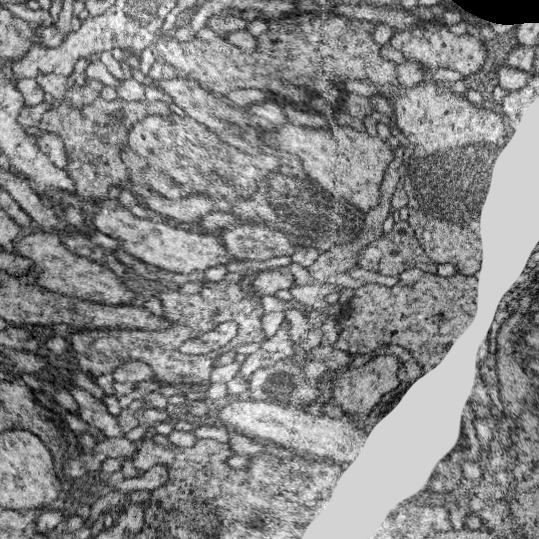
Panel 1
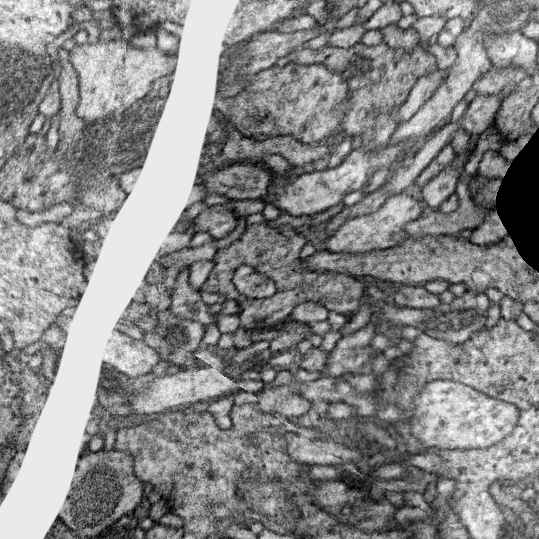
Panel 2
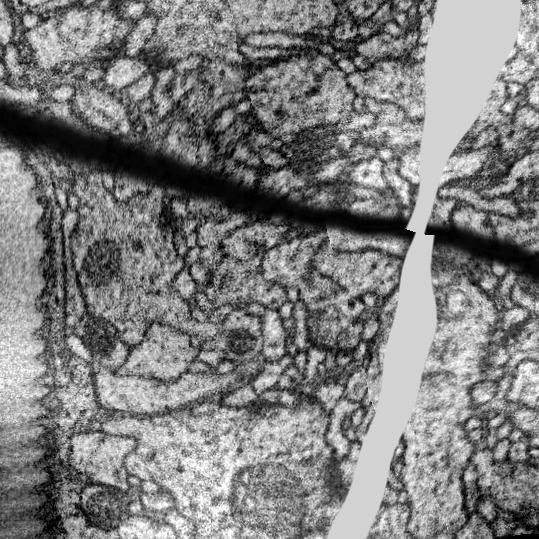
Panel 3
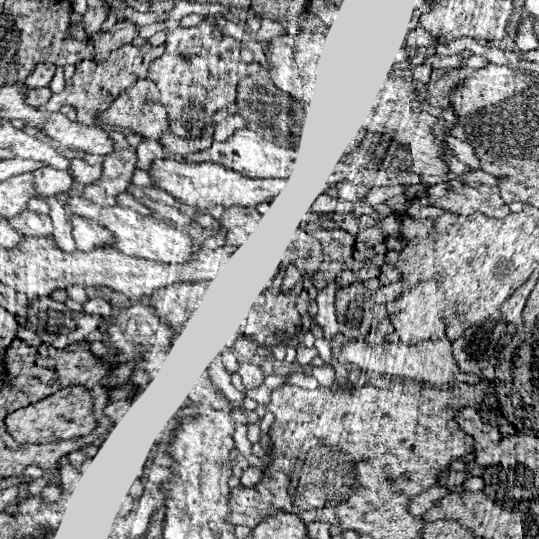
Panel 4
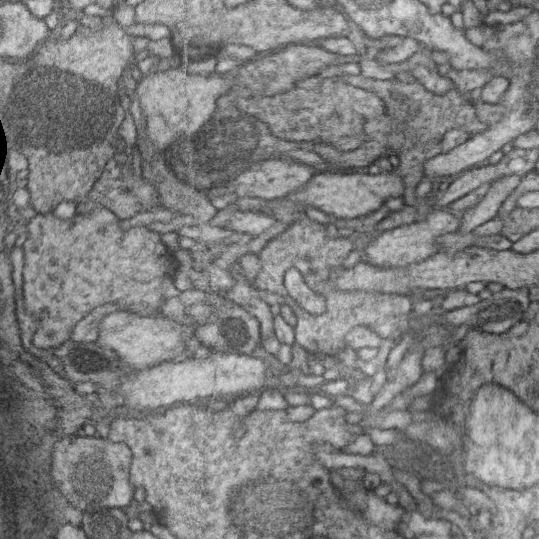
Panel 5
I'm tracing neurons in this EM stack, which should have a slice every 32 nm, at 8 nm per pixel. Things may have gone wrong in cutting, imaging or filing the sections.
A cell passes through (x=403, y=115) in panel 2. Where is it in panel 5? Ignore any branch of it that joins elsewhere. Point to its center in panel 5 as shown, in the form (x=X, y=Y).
(x=455, y=137)

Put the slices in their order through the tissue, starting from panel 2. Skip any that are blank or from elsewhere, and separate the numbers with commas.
2, 1, 5, 4, 3

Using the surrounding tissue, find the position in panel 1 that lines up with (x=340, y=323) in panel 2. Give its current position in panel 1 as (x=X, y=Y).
(x=102, y=384)

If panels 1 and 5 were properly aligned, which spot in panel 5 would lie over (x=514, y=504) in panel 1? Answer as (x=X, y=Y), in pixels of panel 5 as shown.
(x=48, y=410)

